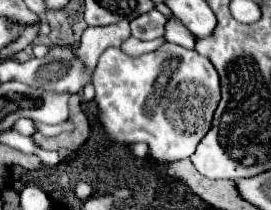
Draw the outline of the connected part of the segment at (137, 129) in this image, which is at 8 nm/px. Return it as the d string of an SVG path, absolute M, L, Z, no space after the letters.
M165 42L155 52L141 54L137 58L125 54L121 48L107 48L95 68L93 86L97 102L97 120L107 132L109 140L126 145L145 142L149 146L149 156L163 164L185 160L195 152L197 144L211 128L213 112L217 110L217 104L221 100L219 74L211 66L211 62L199 56L195 50L185 50L169 42Z

